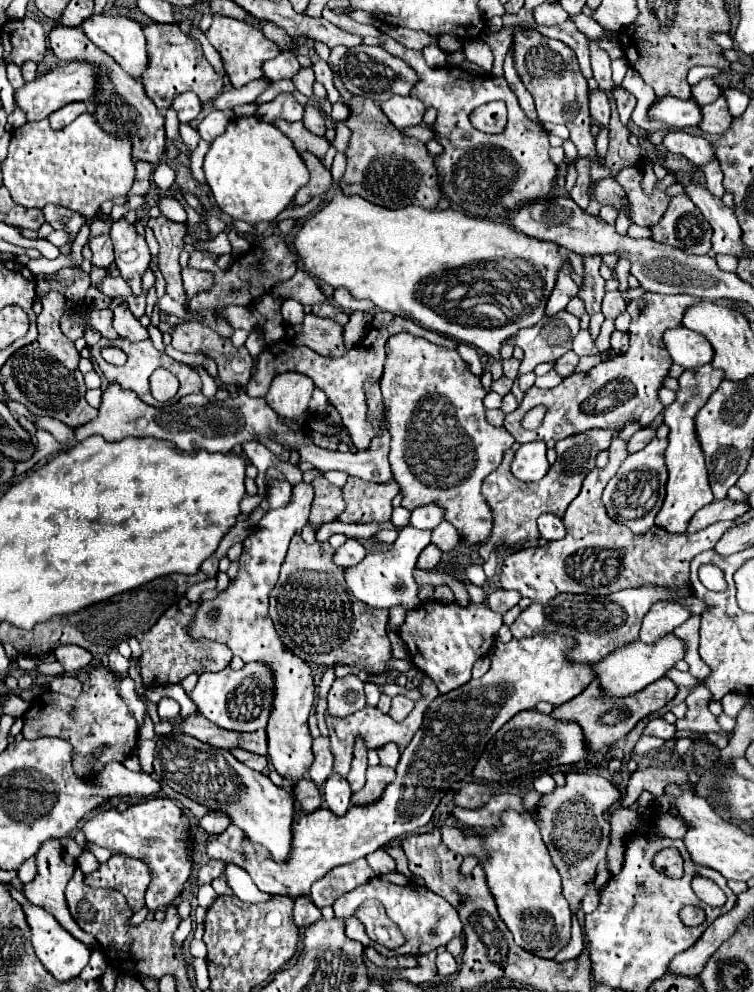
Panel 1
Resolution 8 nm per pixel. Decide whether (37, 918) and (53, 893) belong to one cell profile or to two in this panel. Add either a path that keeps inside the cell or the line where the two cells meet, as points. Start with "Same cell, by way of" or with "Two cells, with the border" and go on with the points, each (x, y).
Two cells, with the border (28, 902), (52, 914), (62, 928), (65, 928), (72, 936), (75, 936), (93, 949)

